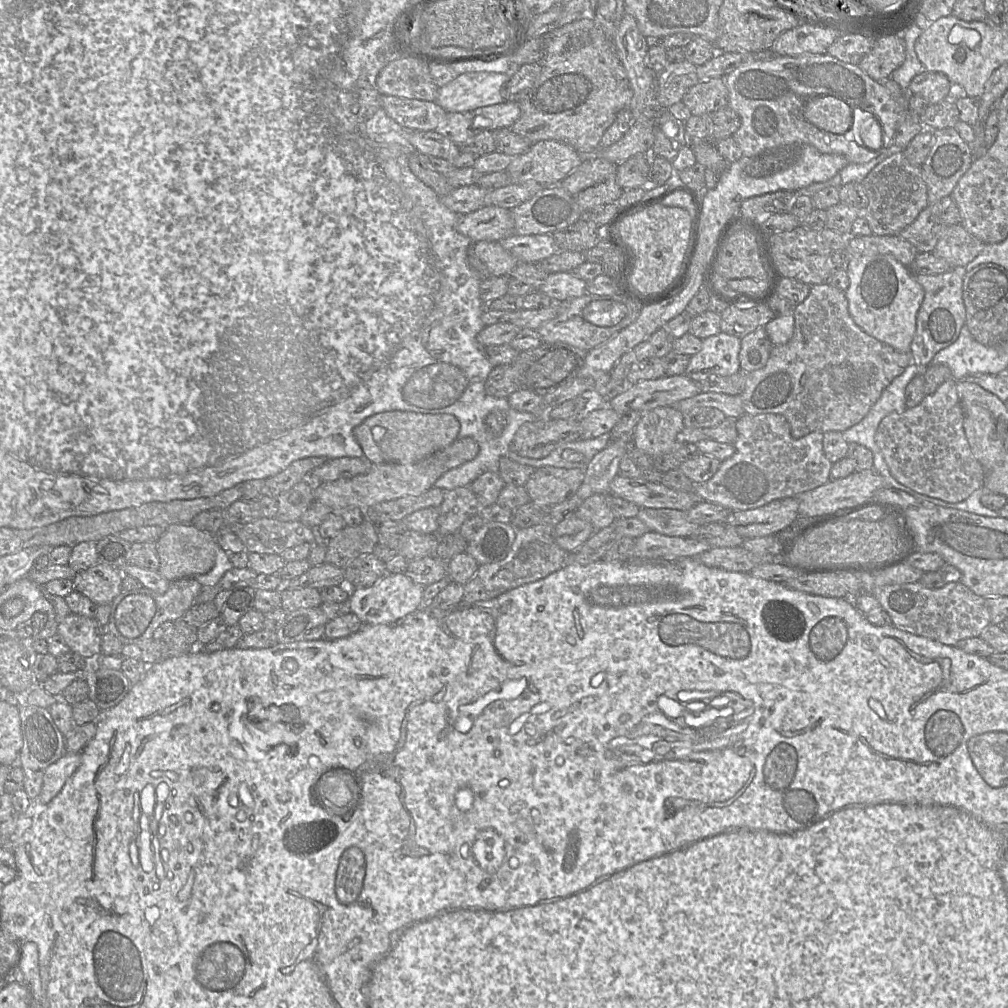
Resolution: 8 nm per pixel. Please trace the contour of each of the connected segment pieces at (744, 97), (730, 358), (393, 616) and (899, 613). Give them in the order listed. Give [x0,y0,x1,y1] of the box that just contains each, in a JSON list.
[[725,53,898,164],[685,332,741,383],[348,573,424,626],[870,582,991,646]]

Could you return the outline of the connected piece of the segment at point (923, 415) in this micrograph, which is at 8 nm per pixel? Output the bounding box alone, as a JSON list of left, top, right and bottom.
[875,378,984,503]

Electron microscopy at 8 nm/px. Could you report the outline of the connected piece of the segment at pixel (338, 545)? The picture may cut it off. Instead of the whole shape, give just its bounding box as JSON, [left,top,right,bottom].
[325,520,378,569]

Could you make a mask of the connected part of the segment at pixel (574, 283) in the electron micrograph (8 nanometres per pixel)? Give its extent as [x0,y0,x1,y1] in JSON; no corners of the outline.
[538,272,587,302]

